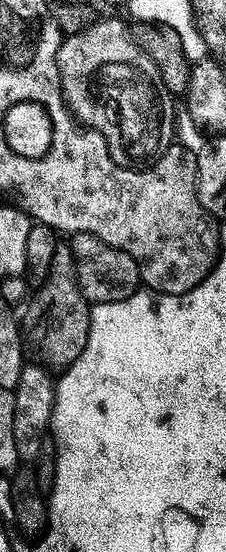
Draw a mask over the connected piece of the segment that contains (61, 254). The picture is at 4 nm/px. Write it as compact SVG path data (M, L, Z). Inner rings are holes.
M57 242L49 275L39 289L40 292L37 295L35 292L27 304L28 312L22 315L22 334L27 346L36 350L37 360L43 361L52 369L69 367L82 353L82 349L86 349L92 312L88 298L76 280L74 253L67 242Z

